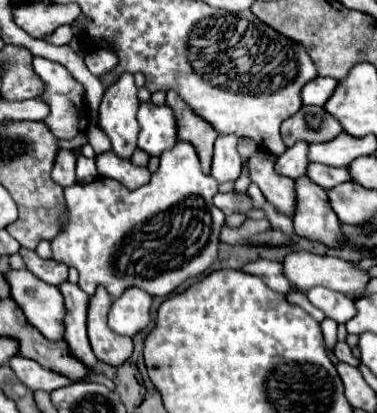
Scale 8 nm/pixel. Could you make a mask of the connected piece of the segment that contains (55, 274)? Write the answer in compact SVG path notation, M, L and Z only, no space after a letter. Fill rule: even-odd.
M21 248L19 254L23 256L27 270L31 270L43 282L57 286L57 284L67 280L67 266L63 262L53 262L53 258L43 260L43 258L37 256L35 250L25 250L25 248Z

